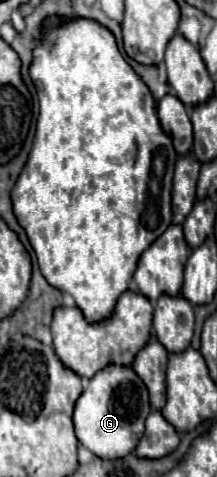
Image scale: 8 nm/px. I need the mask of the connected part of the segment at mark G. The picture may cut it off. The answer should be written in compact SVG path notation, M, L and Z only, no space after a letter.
M108 366L88 380L86 390L74 408L74 428L80 444L102 460L116 460L128 456L138 446L146 416L150 414L148 390L136 372L128 366Z

